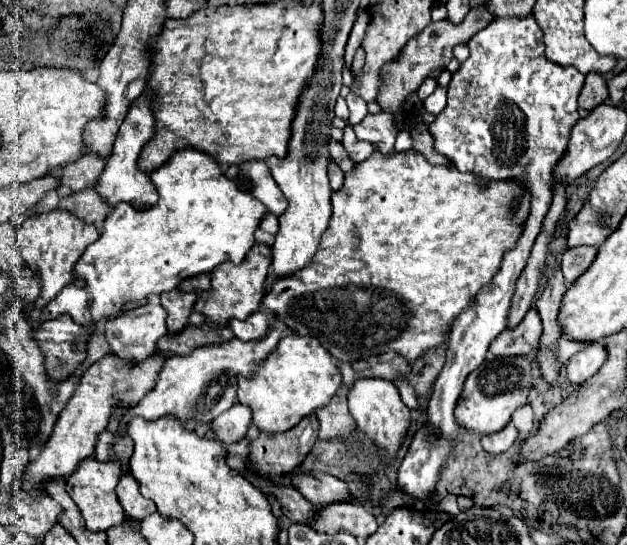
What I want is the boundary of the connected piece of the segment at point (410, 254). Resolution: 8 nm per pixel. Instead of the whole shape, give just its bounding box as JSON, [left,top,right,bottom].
[262,150,526,362]

